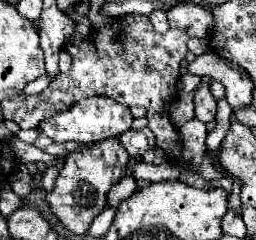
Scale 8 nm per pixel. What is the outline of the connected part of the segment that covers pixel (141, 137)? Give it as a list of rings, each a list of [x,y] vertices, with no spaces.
[[[149,128],[141,130],[127,130],[121,134],[121,144],[127,148],[129,156],[143,156],[145,150],[155,148],[155,134]]]

